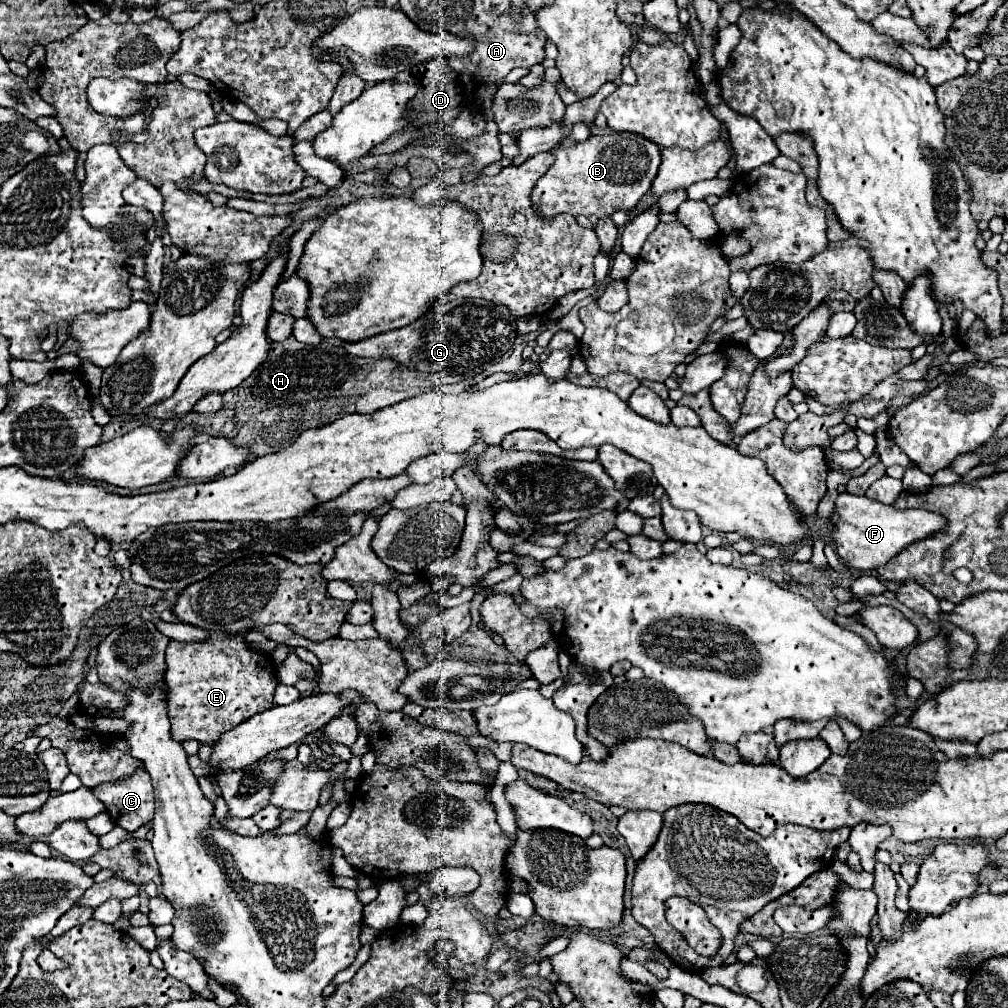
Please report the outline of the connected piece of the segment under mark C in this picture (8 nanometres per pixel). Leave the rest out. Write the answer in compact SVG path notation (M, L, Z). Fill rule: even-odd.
M144 769L136 771L130 779L106 783L92 791L106 805L112 821L128 833L152 823L154 789L150 775Z

